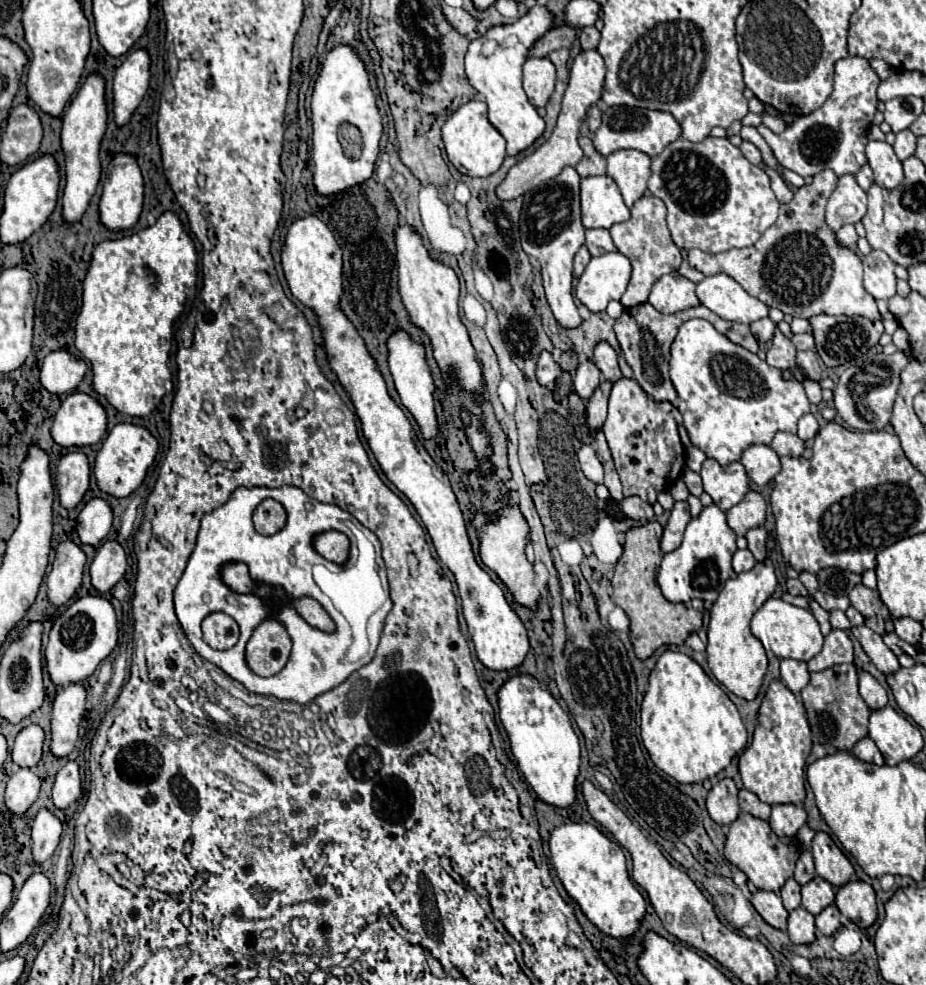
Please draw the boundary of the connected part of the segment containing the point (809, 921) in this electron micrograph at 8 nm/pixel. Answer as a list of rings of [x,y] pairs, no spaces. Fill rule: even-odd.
[[[796,908],[788,916],[788,936],[794,944],[812,944],[816,940],[814,916],[804,908]]]

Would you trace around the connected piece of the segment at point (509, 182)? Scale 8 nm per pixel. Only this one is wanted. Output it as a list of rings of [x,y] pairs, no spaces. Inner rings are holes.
[[[582,50],[570,68],[570,82],[562,100],[562,112],[558,116],[558,124],[546,144],[542,144],[532,156],[522,158],[516,166],[510,168],[506,180],[496,188],[498,198],[502,200],[512,200],[518,198],[520,194],[526,194],[534,188],[538,188],[542,182],[558,176],[566,166],[574,166],[582,158],[582,148],[578,146],[578,130],[580,122],[586,118],[588,106],[600,102],[600,92],[604,84],[604,74],[606,74],[606,64],[598,50]]]

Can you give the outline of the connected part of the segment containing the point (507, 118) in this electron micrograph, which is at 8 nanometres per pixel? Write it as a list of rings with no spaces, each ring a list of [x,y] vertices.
[[[536,4],[526,16],[522,16],[514,24],[490,28],[482,38],[474,40],[466,52],[466,76],[470,84],[484,96],[488,104],[488,120],[504,136],[508,156],[518,156],[522,150],[532,146],[536,138],[540,138],[544,132],[544,120],[528,102],[522,90],[520,74],[528,50],[540,36],[548,32],[548,28],[550,14],[544,6]]]

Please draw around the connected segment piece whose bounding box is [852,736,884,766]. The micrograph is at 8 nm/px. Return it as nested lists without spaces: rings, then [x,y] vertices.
[[[868,736],[862,738],[862,740],[852,748],[852,754],[854,754],[856,758],[860,758],[862,762],[872,762],[872,764],[876,764],[876,766],[882,766],[882,764],[884,764],[884,758],[882,758],[880,750],[876,748],[874,740],[870,740]]]

